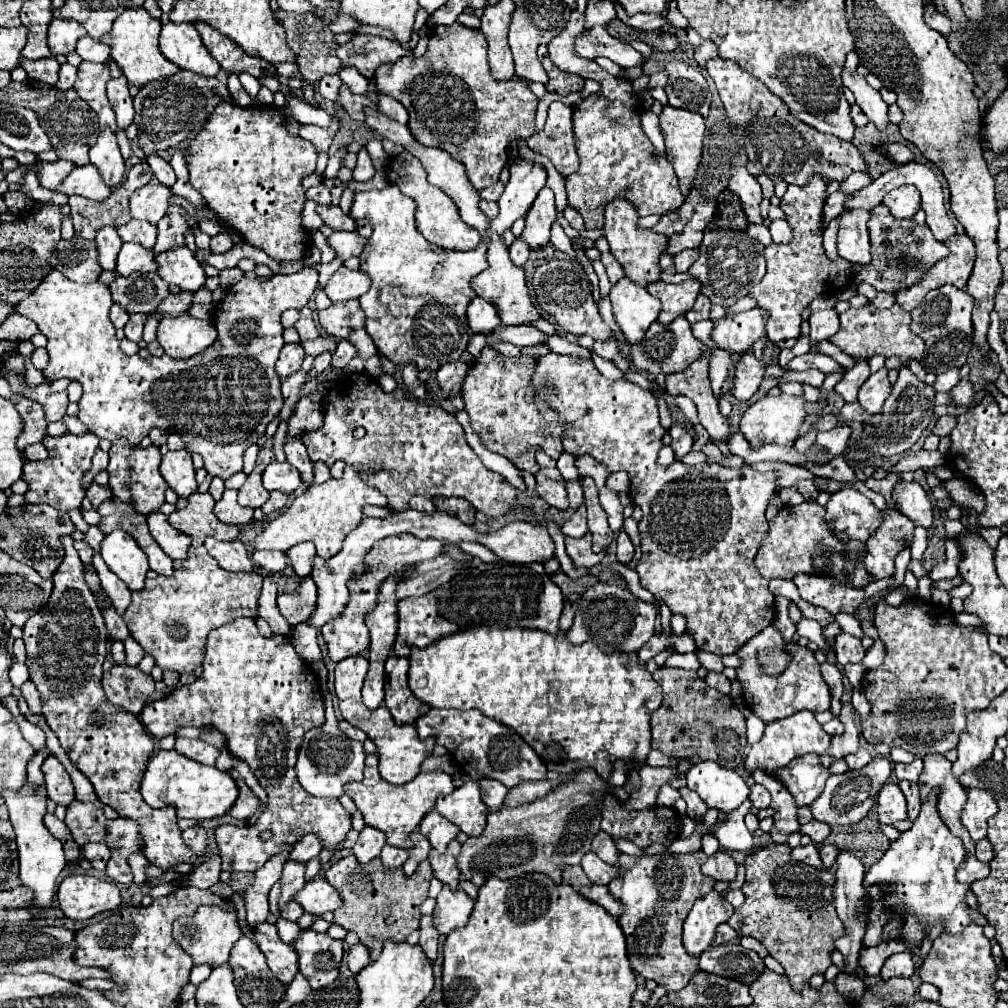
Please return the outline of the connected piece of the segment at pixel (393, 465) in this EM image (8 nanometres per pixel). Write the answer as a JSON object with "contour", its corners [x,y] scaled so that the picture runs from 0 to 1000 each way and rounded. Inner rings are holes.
{"contour":[[[364,369],[336,371],[328,381],[328,385],[324,385],[318,403],[322,413],[320,423],[311,429],[303,429],[299,433],[299,438],[305,442],[309,458],[320,458],[322,462],[330,462],[334,456],[340,456],[342,460],[350,462],[356,468],[360,478],[378,486],[392,508],[404,506],[406,494],[414,490],[422,494],[432,494],[432,492],[461,494],[467,498],[471,506],[477,506],[483,514],[495,514],[511,506],[513,486],[497,470],[487,468],[477,460],[475,452],[463,440],[457,421],[451,417],[451,413],[443,411],[439,405],[410,397],[398,385],[384,391],[376,383],[376,379]],[[356,425],[362,427],[358,435],[352,433],[352,427]]]}

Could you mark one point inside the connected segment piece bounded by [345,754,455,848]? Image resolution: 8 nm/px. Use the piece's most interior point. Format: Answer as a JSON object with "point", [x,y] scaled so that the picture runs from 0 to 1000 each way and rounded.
{"point":[393,804]}

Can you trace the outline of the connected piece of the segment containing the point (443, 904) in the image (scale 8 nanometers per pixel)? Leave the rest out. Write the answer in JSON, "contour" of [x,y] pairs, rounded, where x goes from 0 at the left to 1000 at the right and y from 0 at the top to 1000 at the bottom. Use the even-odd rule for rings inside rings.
{"contour":[[[439,879],[438,887],[434,889],[434,899],[430,905],[430,919],[438,929],[441,929],[447,923],[459,919],[467,903],[469,903],[469,893],[461,885]]]}

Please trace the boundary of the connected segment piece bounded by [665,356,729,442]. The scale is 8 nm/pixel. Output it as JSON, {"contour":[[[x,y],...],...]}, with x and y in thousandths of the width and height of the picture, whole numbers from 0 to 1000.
{"contour":[[[701,353],[689,357],[678,369],[660,373],[660,389],[664,393],[682,393],[689,399],[697,425],[707,433],[707,437],[719,438],[723,433],[723,417],[713,411],[713,395],[707,393],[701,375]]]}

